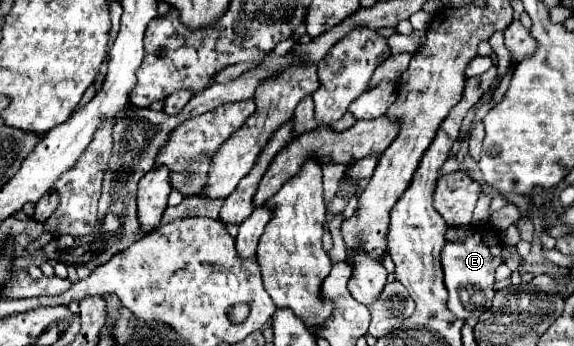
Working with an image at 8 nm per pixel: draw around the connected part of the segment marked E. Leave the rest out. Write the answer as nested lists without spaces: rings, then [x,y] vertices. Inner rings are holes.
[[[489,223],[473,225],[475,235],[465,237],[461,243],[447,243],[441,251],[441,263],[445,271],[445,285],[449,291],[447,307],[459,319],[479,317],[491,309],[495,297],[495,269],[505,263],[503,243],[499,245],[499,233]]]

